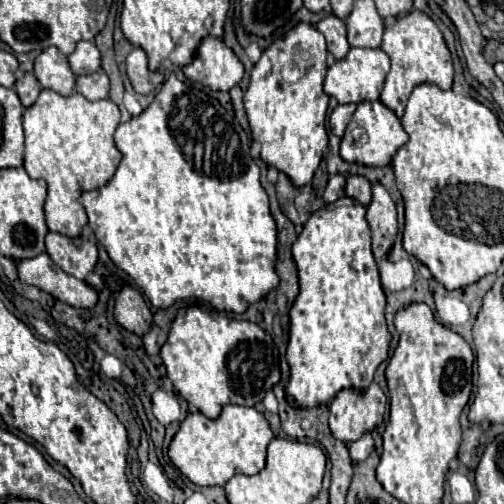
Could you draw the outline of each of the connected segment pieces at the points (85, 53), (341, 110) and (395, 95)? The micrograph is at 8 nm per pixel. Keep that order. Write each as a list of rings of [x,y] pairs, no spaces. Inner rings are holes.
[[[86,40],[78,42],[76,50],[68,56],[68,62],[70,62],[70,68],[76,76],[98,72],[102,68],[102,58],[100,58],[96,44],[86,42]]]
[[[338,104],[330,114],[330,128],[336,136],[342,136],[346,130],[346,124],[350,122],[356,106],[354,104]]]
[[[412,10],[404,16],[400,16],[392,26],[384,30],[384,40],[382,40],[382,50],[390,56],[392,68],[386,76],[384,90],[380,94],[380,100],[396,112],[400,118],[406,108],[406,100],[414,86],[422,82],[434,82],[438,88],[448,90],[452,88],[452,78],[454,78],[454,66],[452,66],[452,56],[446,46],[446,40],[440,32],[440,28],[434,24],[432,18],[428,18],[420,10]]]

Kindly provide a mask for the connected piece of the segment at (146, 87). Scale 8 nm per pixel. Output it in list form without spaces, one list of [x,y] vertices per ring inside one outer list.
[[[134,48],[128,54],[126,70],[128,70],[128,78],[130,78],[130,82],[138,94],[150,94],[156,88],[154,74],[148,70],[146,52],[142,48]]]

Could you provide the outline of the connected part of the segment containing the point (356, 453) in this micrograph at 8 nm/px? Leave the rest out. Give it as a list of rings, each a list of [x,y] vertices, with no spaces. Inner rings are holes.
[[[366,432],[366,436],[354,440],[354,444],[348,444],[352,462],[362,462],[362,460],[366,460],[368,454],[372,452],[372,448],[374,448],[374,440],[372,440],[370,432]]]

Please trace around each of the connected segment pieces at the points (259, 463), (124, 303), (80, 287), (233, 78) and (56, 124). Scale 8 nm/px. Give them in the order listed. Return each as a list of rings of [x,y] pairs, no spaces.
[[[224,406],[216,420],[206,418],[202,412],[192,412],[180,424],[168,456],[174,466],[198,486],[224,486],[236,474],[252,476],[266,466],[266,448],[274,440],[274,432],[264,414],[246,406]]]
[[[124,286],[120,290],[116,298],[114,318],[122,328],[134,332],[136,336],[144,336],[152,328],[152,312],[146,306],[142,294],[132,286]]]
[[[48,254],[20,260],[18,274],[22,282],[34,284],[52,294],[56,300],[66,302],[74,308],[94,308],[98,304],[96,290],[90,288],[84,280],[62,272],[62,268],[58,268]]]
[[[208,36],[202,40],[194,62],[184,66],[182,72],[188,80],[210,86],[212,90],[230,92],[230,88],[242,80],[244,66],[232,48],[228,48],[222,40]]]
[[[42,90],[36,104],[24,110],[24,134],[26,134],[26,154],[24,154],[24,168],[32,178],[44,178],[48,184],[48,198],[46,198],[46,224],[52,232],[78,238],[82,228],[88,224],[88,216],[80,204],[80,196],[86,190],[100,188],[114,176],[122,152],[118,152],[114,144],[114,130],[120,124],[120,110],[112,100],[98,100],[90,102],[82,94],[60,96],[54,90]]]

